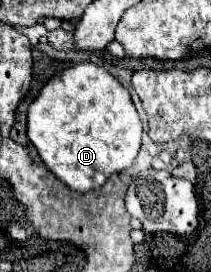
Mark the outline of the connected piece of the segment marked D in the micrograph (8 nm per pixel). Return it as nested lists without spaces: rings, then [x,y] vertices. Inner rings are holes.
[[[75,64],[65,68],[63,74],[53,76],[43,88],[41,94],[31,102],[27,110],[27,136],[37,148],[45,166],[71,190],[89,192],[107,182],[115,172],[129,168],[141,148],[141,120],[131,102],[129,92],[113,78],[107,70],[95,64]]]

